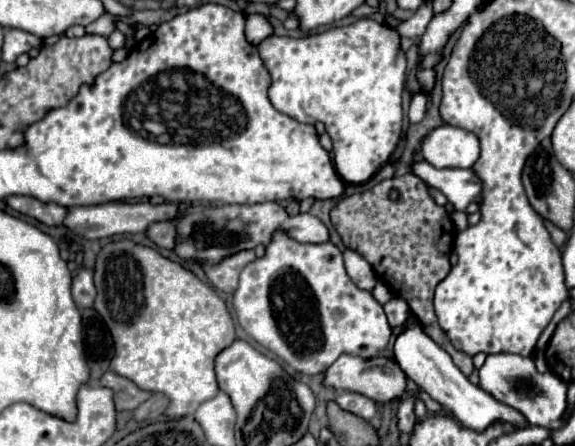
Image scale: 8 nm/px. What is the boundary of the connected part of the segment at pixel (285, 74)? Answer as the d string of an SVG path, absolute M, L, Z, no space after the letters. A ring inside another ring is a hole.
M359 19L353 25L335 27L325 33L301 39L271 35L263 39L257 49L265 69L271 75L271 85L267 89L271 105L299 123L315 125L315 121L321 121L333 141L333 163L341 179L353 185L369 181L379 171L379 167L387 163L401 135L401 95L407 61L405 53L399 49L399 35L373 19Z

